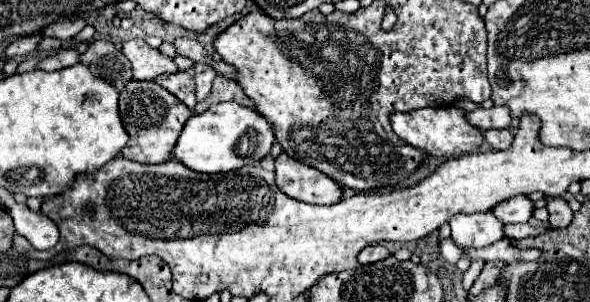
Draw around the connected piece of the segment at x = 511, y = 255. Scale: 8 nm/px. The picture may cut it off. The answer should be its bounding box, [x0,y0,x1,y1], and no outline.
[468,239,542,263]

